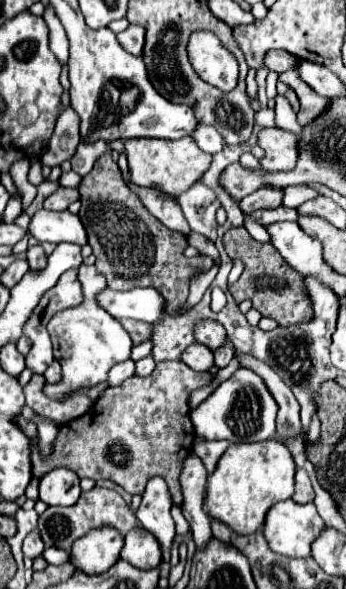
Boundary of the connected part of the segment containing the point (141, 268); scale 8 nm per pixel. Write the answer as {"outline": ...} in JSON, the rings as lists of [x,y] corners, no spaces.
{"outline":[[[102,154],[92,172],[78,186],[80,190],[80,220],[88,232],[88,244],[96,256],[96,270],[106,278],[112,290],[130,290],[140,286],[158,288],[166,304],[166,316],[178,316],[188,298],[188,282],[196,272],[209,270],[213,260],[206,255],[186,258],[182,252],[188,246],[186,236],[168,230],[142,204],[142,200],[124,184],[112,154]]]}

